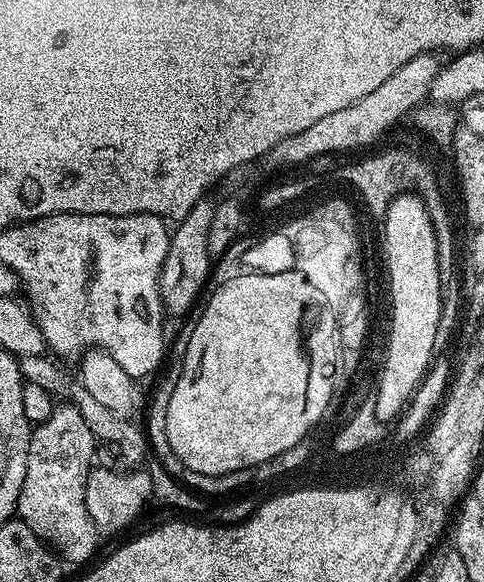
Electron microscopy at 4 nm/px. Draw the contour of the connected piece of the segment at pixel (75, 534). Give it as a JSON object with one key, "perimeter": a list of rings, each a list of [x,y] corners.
{"perimeter":[[[67,402],[53,407],[50,418],[33,427],[32,441],[28,444],[26,482],[22,482],[16,516],[67,563],[69,560],[72,564],[84,564],[96,552],[98,533],[84,503],[86,478],[93,468],[92,455],[97,445],[96,436],[86,426],[86,418]]]}

